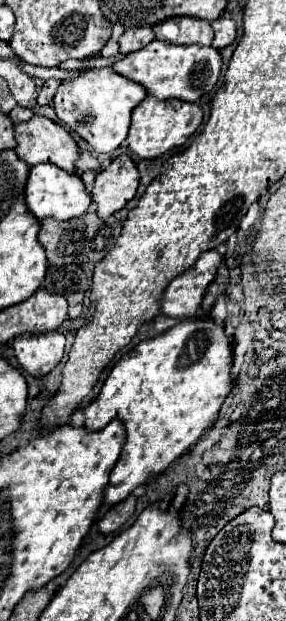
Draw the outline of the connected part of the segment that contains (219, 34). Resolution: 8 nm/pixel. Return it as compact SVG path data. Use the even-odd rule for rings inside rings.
M218 18L218 20L212 22L212 28L214 28L214 34L216 34L214 40L212 40L212 46L216 50L222 50L236 40L236 22L234 20Z

